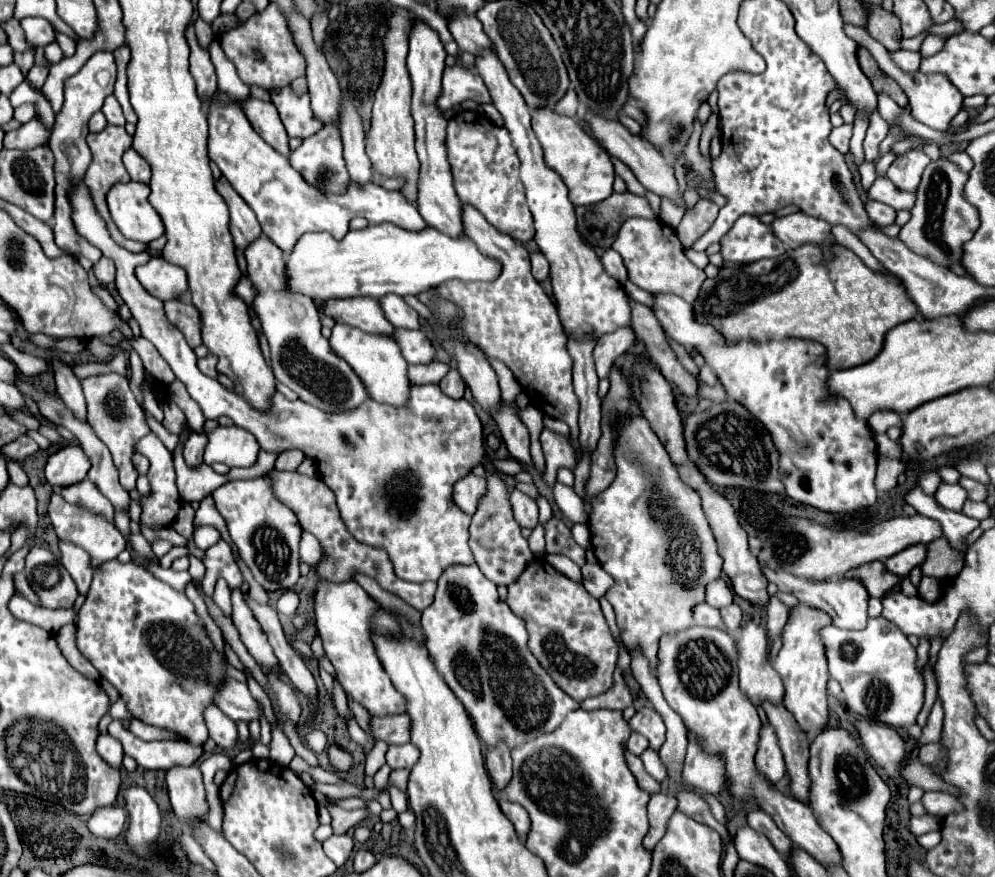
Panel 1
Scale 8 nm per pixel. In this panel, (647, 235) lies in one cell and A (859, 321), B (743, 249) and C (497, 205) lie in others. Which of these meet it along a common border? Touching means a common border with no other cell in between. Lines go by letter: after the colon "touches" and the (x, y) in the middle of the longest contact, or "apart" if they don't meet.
A: touches (699, 291)
B: apart
C: apart

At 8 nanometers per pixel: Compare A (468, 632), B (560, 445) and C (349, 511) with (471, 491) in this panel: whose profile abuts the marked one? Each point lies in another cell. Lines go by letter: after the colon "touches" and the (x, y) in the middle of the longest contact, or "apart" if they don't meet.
A: apart
B: apart
C: touches (454, 500)

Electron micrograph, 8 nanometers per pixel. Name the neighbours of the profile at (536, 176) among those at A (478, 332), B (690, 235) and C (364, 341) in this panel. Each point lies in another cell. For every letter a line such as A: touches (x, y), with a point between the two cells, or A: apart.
A: touches (559, 318)
B: apart
C: apart

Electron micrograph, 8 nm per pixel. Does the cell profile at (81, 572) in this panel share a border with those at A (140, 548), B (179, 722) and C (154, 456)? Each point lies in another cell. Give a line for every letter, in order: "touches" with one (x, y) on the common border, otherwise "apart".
A: apart
B: touches (91, 581)
C: apart

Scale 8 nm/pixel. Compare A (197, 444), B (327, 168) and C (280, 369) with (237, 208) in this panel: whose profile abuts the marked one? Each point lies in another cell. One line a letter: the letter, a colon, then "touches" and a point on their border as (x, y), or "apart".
A: apart
B: apart
C: touches (252, 242)

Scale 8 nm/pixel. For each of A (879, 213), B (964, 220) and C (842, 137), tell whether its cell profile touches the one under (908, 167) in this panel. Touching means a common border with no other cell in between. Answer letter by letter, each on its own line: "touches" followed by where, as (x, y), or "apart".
A: apart
B: touches (921, 176)
C: apart

